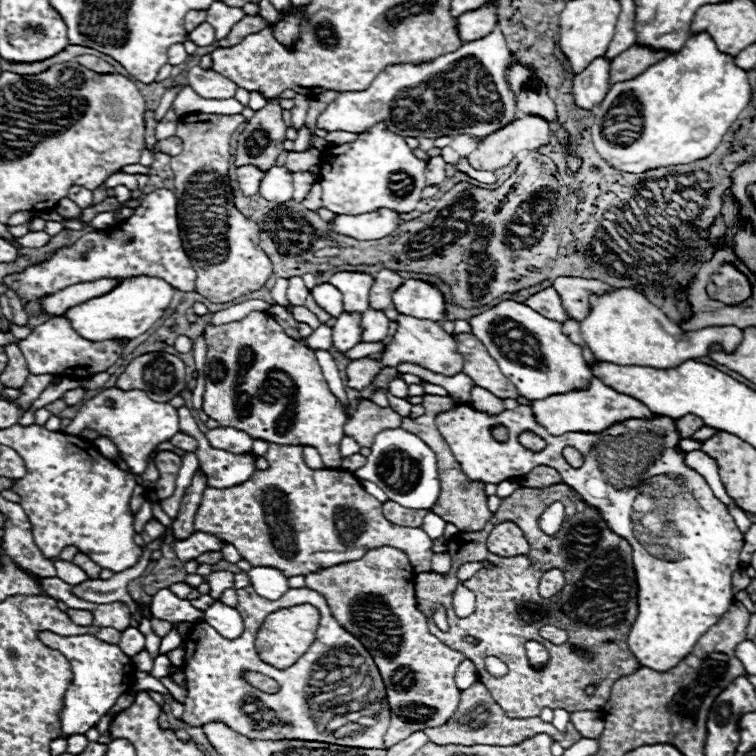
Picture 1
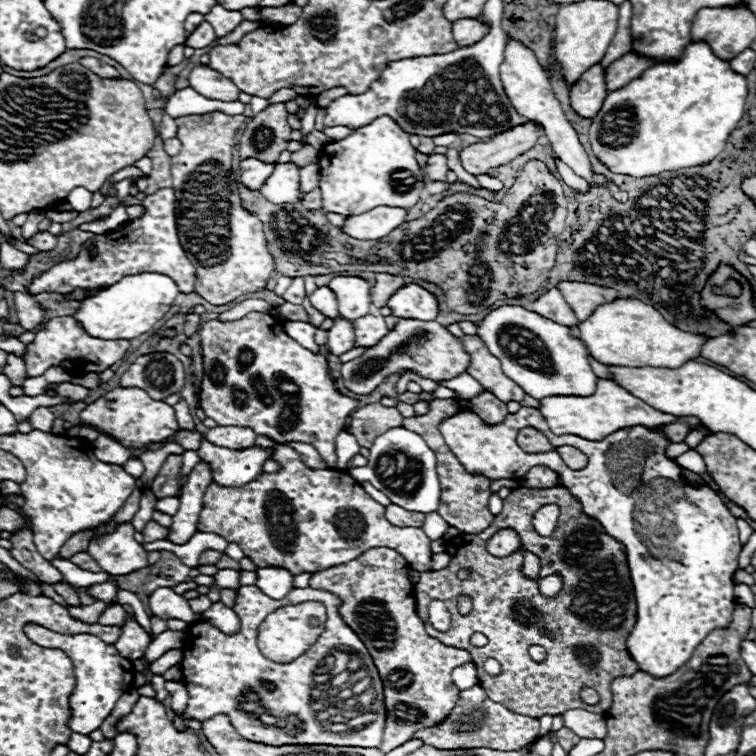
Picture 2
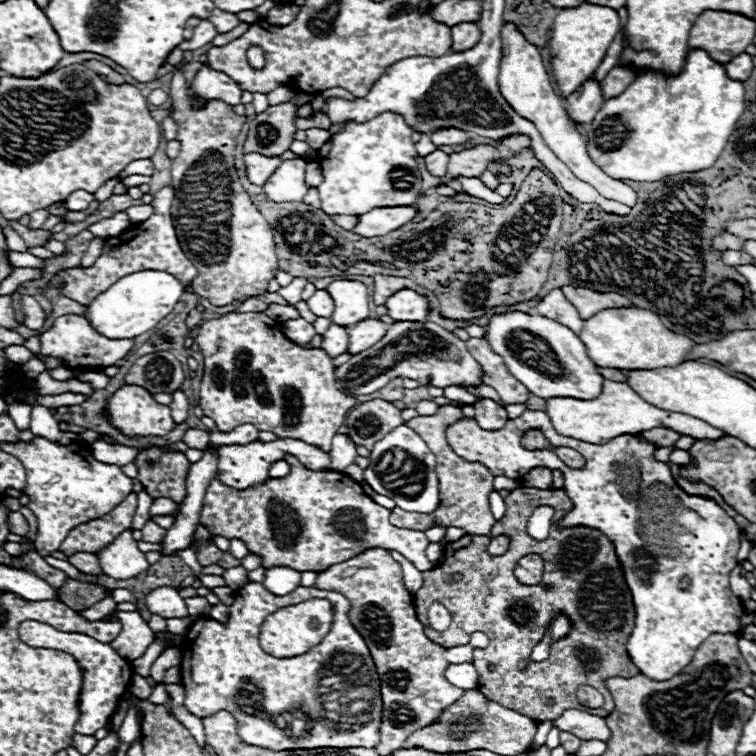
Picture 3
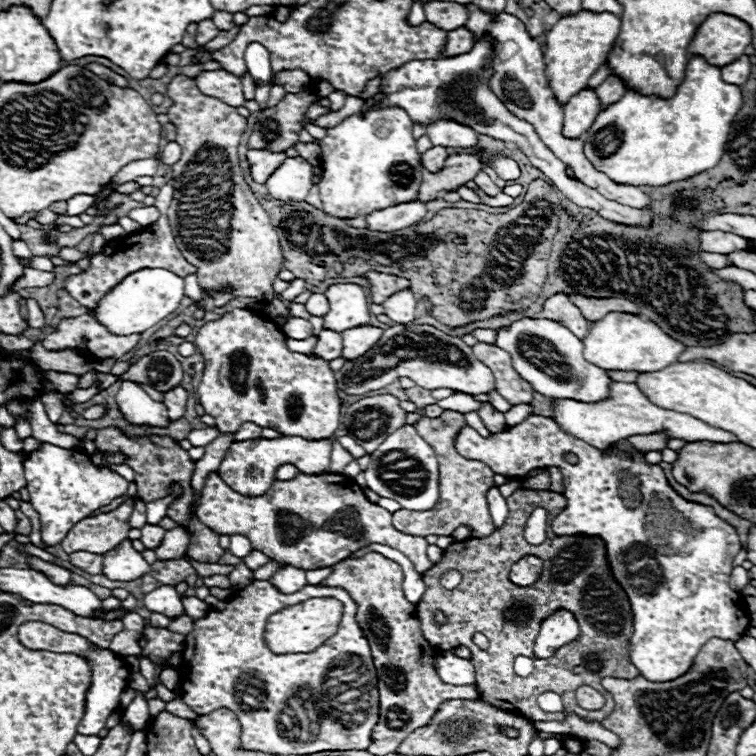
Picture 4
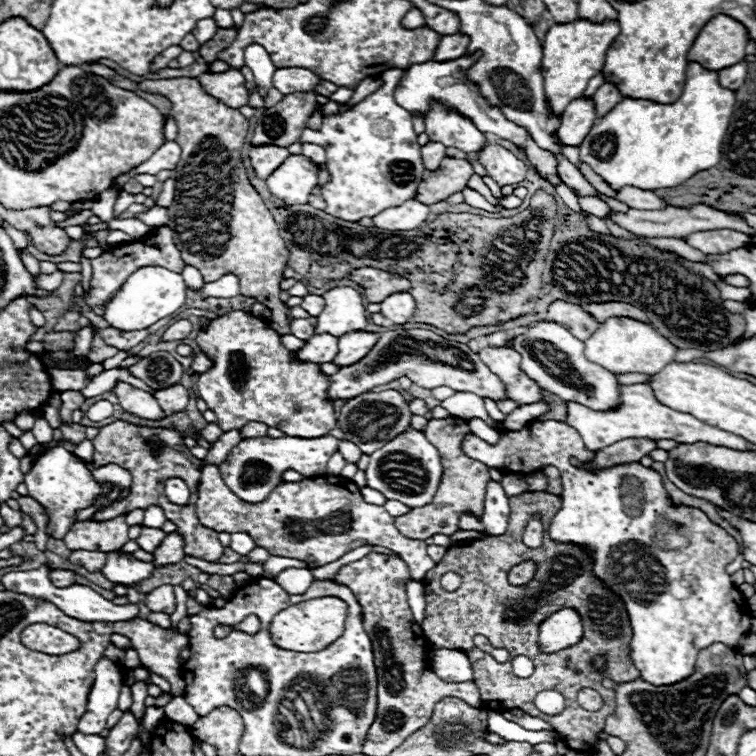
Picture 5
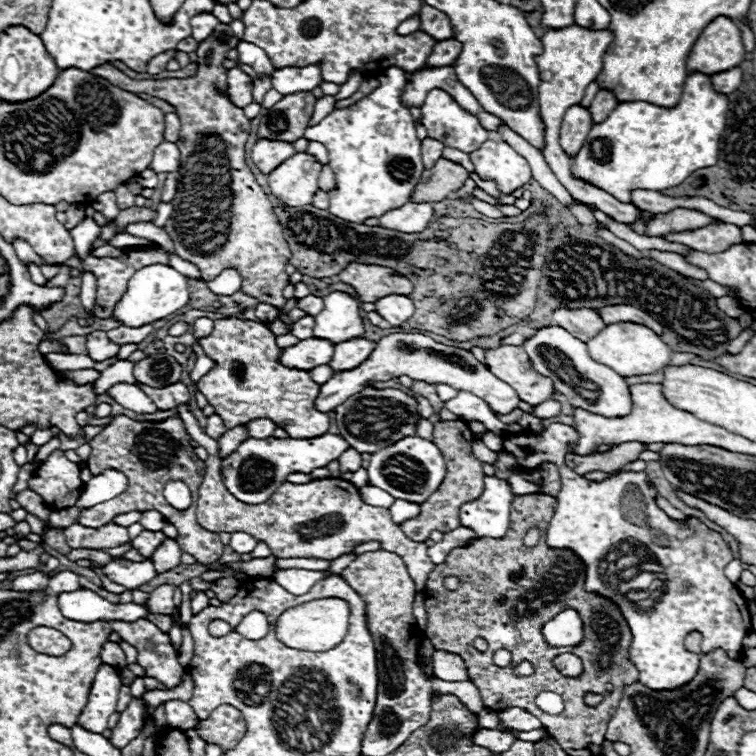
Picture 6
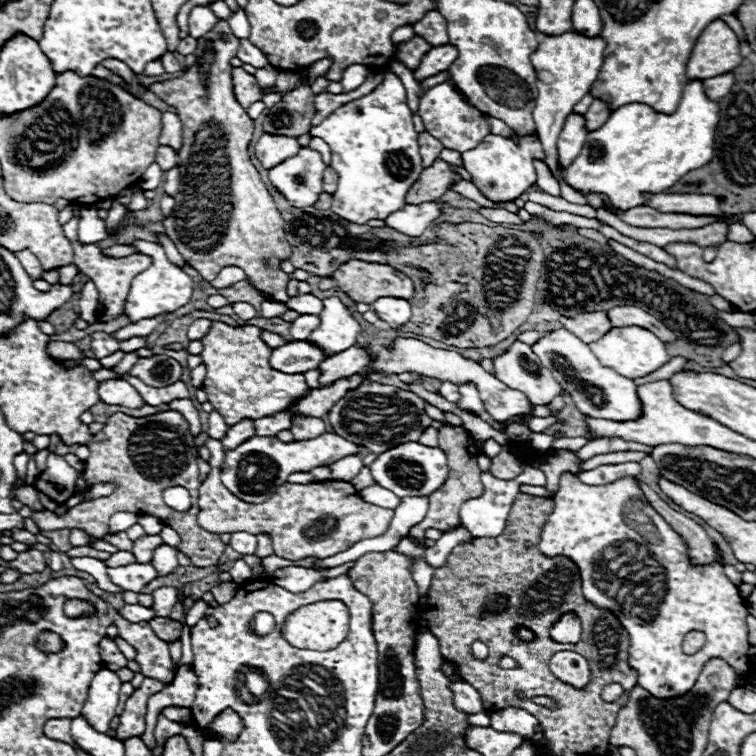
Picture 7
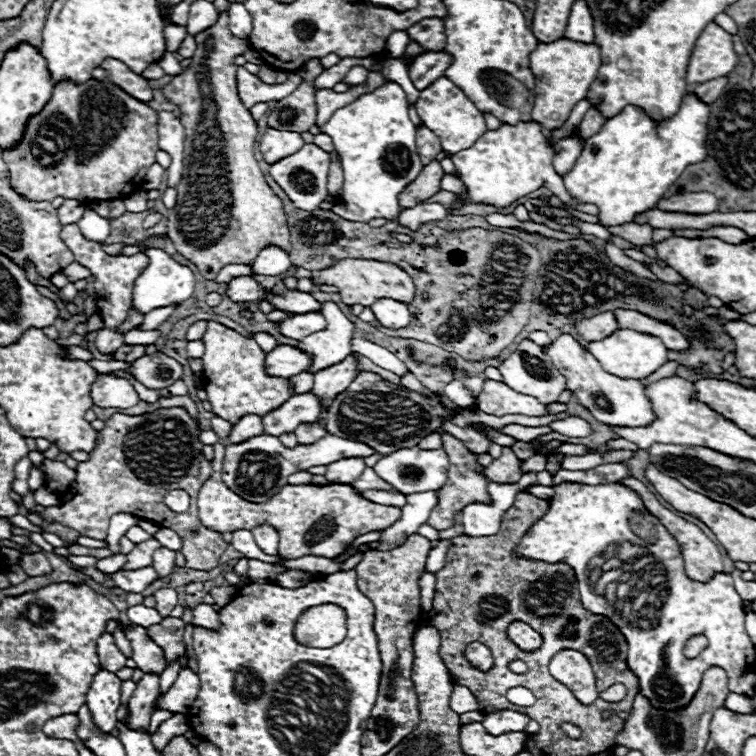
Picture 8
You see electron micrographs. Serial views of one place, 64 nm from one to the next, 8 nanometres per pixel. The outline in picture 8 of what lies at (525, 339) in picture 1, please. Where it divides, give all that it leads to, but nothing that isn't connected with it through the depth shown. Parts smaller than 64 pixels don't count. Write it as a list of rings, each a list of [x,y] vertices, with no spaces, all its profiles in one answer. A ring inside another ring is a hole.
[[[562,334],[560,338],[556,338],[556,342],[546,348],[546,352],[552,356],[552,364],[560,368],[564,376],[568,376],[568,388],[574,392],[578,402],[586,406],[600,422],[630,428],[644,428],[654,424],[656,414],[652,410],[650,398],[644,392],[646,386],[640,380],[626,380],[604,372],[598,360],[592,358],[592,354],[584,352],[584,348],[580,348],[580,344],[570,334]]]

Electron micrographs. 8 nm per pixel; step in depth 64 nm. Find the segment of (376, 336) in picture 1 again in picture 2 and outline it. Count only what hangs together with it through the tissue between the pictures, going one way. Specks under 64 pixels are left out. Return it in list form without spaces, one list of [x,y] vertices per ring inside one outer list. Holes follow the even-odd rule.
[[[368,314],[354,322],[354,348],[370,348],[372,344],[378,344],[386,334],[388,326],[384,322],[384,316],[380,314]]]

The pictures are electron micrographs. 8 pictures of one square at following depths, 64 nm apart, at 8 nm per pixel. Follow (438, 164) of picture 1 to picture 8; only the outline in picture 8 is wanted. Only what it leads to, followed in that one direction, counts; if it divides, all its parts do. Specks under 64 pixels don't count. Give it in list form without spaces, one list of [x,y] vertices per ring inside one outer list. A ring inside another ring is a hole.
[[[426,126],[416,128],[416,148],[418,148],[420,160],[424,160],[424,164],[432,162],[436,158],[436,154],[442,152],[438,136],[432,130],[428,130]]]

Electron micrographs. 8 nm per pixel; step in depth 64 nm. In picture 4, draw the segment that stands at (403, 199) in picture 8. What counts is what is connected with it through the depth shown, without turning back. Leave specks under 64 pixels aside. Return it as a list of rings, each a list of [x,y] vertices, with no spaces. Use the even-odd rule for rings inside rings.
[[[452,154],[446,158],[440,172],[428,172],[422,168],[422,184],[418,190],[418,200],[436,200],[440,192],[452,192],[472,180],[482,168],[480,158],[470,154]]]

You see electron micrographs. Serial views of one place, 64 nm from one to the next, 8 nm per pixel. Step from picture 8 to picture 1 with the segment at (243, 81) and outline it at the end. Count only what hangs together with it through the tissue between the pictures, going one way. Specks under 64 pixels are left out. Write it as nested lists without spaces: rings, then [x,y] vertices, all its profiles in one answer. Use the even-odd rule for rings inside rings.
[[[200,66],[190,68],[188,86],[194,88],[194,92],[200,94],[202,98],[226,100],[226,98],[234,98],[236,94],[236,84],[232,80],[228,80],[226,76],[220,76],[214,70],[204,70]]]

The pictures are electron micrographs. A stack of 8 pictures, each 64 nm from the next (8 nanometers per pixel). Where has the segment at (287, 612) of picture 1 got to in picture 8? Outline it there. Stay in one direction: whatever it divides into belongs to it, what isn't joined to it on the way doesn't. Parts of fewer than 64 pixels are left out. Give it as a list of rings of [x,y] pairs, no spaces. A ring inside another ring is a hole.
[[[336,604],[314,606],[300,616],[294,636],[304,646],[334,646],[346,636],[346,614]]]

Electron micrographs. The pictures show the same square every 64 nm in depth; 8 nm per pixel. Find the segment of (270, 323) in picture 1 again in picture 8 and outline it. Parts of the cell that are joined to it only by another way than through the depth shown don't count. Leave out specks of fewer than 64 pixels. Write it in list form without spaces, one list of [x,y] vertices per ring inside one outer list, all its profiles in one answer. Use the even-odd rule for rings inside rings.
[[[210,320],[208,328],[206,328],[206,334],[202,336],[202,342],[206,346],[206,352],[202,356],[202,360],[204,360],[204,388],[208,392],[208,402],[212,404],[212,412],[216,416],[236,424],[246,414],[266,416],[268,412],[280,408],[292,396],[290,390],[288,390],[288,380],[266,376],[266,372],[264,372],[266,352],[262,352],[262,348],[256,344],[254,338],[246,338],[246,336],[234,332],[232,328],[226,328],[226,326]],[[312,422],[312,424],[300,424],[300,428],[296,428],[294,434],[298,436],[300,444],[314,444],[316,440],[320,440],[326,434],[326,430],[322,424]]]

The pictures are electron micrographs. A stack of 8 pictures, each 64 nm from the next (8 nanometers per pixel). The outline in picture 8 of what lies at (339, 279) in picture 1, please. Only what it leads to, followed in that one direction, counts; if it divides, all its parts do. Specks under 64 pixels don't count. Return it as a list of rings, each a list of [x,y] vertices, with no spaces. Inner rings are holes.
[[[334,302],[322,304],[322,312],[326,318],[326,328],[298,342],[298,348],[312,356],[310,368],[306,372],[314,374],[332,364],[340,364],[352,350],[350,342],[354,336],[354,324],[340,312]]]

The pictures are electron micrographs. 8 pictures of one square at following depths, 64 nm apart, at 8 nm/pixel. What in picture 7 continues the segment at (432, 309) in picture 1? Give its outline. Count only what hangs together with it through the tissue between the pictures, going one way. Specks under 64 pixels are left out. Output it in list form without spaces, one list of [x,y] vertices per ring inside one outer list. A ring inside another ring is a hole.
[[[384,296],[384,298],[376,300],[370,308],[378,314],[380,320],[388,322],[390,328],[404,326],[410,320],[410,316],[412,316],[412,308],[410,308],[408,300],[390,298],[390,296]]]

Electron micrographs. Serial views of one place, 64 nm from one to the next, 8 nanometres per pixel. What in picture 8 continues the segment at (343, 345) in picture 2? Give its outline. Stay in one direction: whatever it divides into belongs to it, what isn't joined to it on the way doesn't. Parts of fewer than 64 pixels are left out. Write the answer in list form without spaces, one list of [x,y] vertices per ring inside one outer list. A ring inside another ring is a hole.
[[[276,346],[272,352],[266,354],[264,360],[266,374],[280,378],[290,378],[294,374],[300,374],[304,372],[304,368],[308,368],[308,364],[310,358],[292,346]]]

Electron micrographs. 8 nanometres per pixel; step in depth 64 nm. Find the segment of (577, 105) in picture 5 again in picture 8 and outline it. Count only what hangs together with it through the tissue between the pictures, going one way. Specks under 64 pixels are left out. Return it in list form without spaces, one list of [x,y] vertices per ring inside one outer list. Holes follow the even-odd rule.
[[[574,136],[560,140],[560,144],[556,144],[554,148],[554,158],[552,158],[552,166],[556,174],[566,176],[576,164],[576,158],[580,156],[580,152],[582,152],[582,144]]]

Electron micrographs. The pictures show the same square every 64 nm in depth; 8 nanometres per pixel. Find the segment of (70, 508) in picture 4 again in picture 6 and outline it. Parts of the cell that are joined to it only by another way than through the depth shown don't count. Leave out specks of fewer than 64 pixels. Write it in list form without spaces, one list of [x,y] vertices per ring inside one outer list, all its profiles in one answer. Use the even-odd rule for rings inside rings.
[[[54,450],[48,460],[40,464],[40,468],[28,480],[28,486],[56,510],[74,506],[84,490],[80,468],[70,462],[62,450]]]

